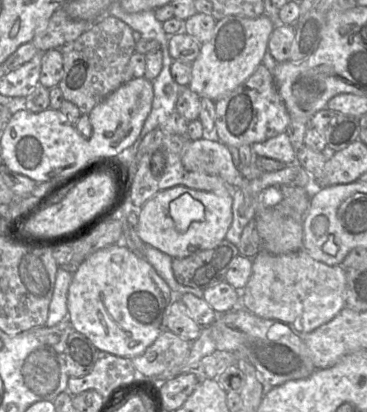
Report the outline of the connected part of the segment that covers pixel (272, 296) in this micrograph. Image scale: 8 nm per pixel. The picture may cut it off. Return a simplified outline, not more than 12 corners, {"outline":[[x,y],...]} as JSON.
{"outline":[[261,249],[240,306],[306,335],[346,306],[345,270]]}

